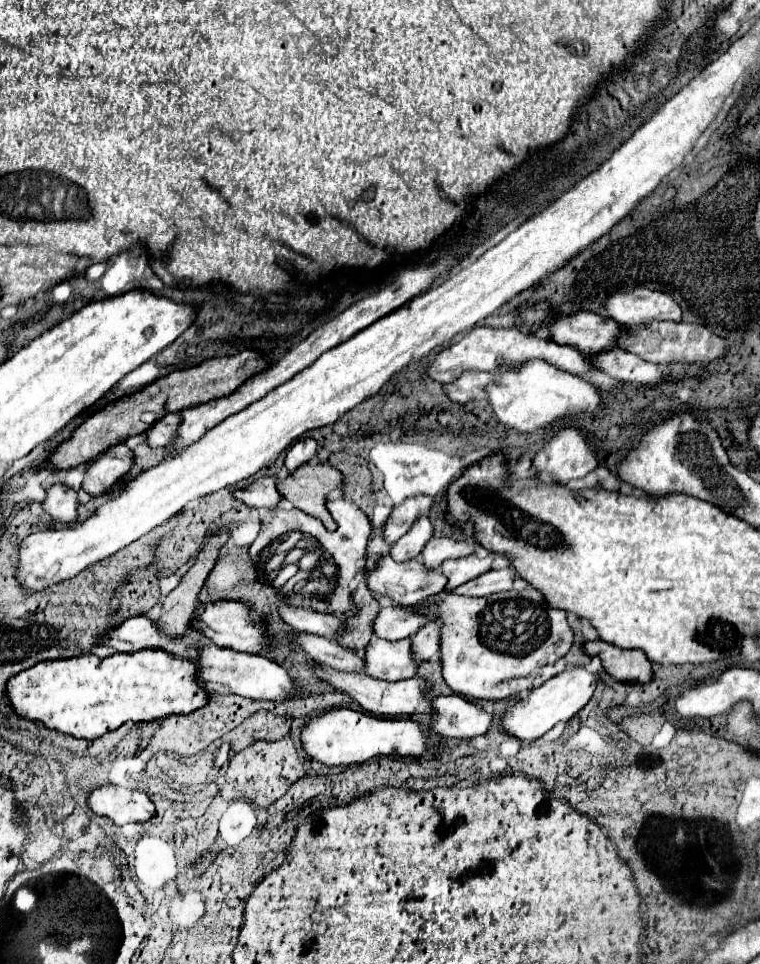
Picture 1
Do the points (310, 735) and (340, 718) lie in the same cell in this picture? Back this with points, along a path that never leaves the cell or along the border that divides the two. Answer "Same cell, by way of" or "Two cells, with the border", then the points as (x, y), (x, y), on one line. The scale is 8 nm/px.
Same cell, by way of (325, 732)

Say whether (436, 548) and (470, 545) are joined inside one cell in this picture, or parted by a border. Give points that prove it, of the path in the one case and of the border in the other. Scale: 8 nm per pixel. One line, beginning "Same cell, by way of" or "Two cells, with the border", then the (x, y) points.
Same cell, by way of (440, 548)

